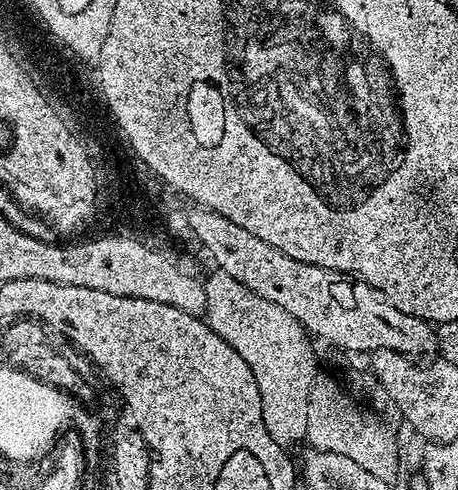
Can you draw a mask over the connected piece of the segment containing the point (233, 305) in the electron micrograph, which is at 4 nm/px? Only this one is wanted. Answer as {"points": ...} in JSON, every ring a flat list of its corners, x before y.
{"points":[[215,269,213,273,204,282,205,321,221,338,228,340,228,344,232,344,232,348,236,348,248,363,248,368,252,368,256,388,260,388,264,428,268,428,268,436,272,436,276,444,291,448,306,437,310,393,314,379,320,374,318,362,314,359,315,343,296,316,284,312,280,304,272,304,272,300,264,300,264,296,256,296,256,292,252,292,252,288,244,288,240,280,232,280,228,272]]}

